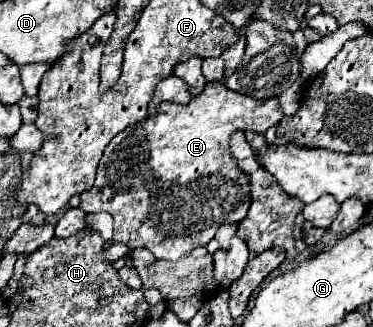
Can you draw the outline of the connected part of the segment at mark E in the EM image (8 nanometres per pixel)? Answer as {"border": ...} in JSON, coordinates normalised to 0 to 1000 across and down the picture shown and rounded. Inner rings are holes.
{"border":[[[555,254],[550,260],[550,278],[528,297],[512,303],[507,321],[475,321],[475,315],[432,315],[426,333],[421,333],[421,352],[416,358],[399,358],[378,376],[362,376],[351,388],[340,388],[335,401],[324,401],[319,413],[308,413],[298,425],[298,437],[287,443],[271,492],[265,492],[265,517],[260,517],[260,547],[255,547],[255,572],[249,584],[228,584],[217,596],[217,639],[228,651],[265,651],[265,645],[282,645],[292,651],[303,670],[308,670],[308,719],[303,719],[303,737],[308,743],[335,743],[340,755],[351,761],[367,761],[367,755],[394,755],[421,792],[453,792],[453,798],[475,798],[485,792],[491,780],[512,774],[523,755],[550,755],[582,713],[582,700],[598,688],[598,682],[641,682],[657,657],[662,657],[662,639],[668,639],[668,547],[662,535],[651,535],[641,523],[641,511],[630,511],[630,492],[619,480],[619,462],[614,462],[614,419],[625,401],[700,401],[710,407],[721,388],[743,382],[748,370],[759,364],[759,339],[753,339],[753,321],[743,303],[721,303],[721,309],[689,309],[689,303],[673,303],[662,291],[641,291],[619,272],[609,272],[598,254]],[[539,609],[555,609],[550,627],[534,627]]]}

